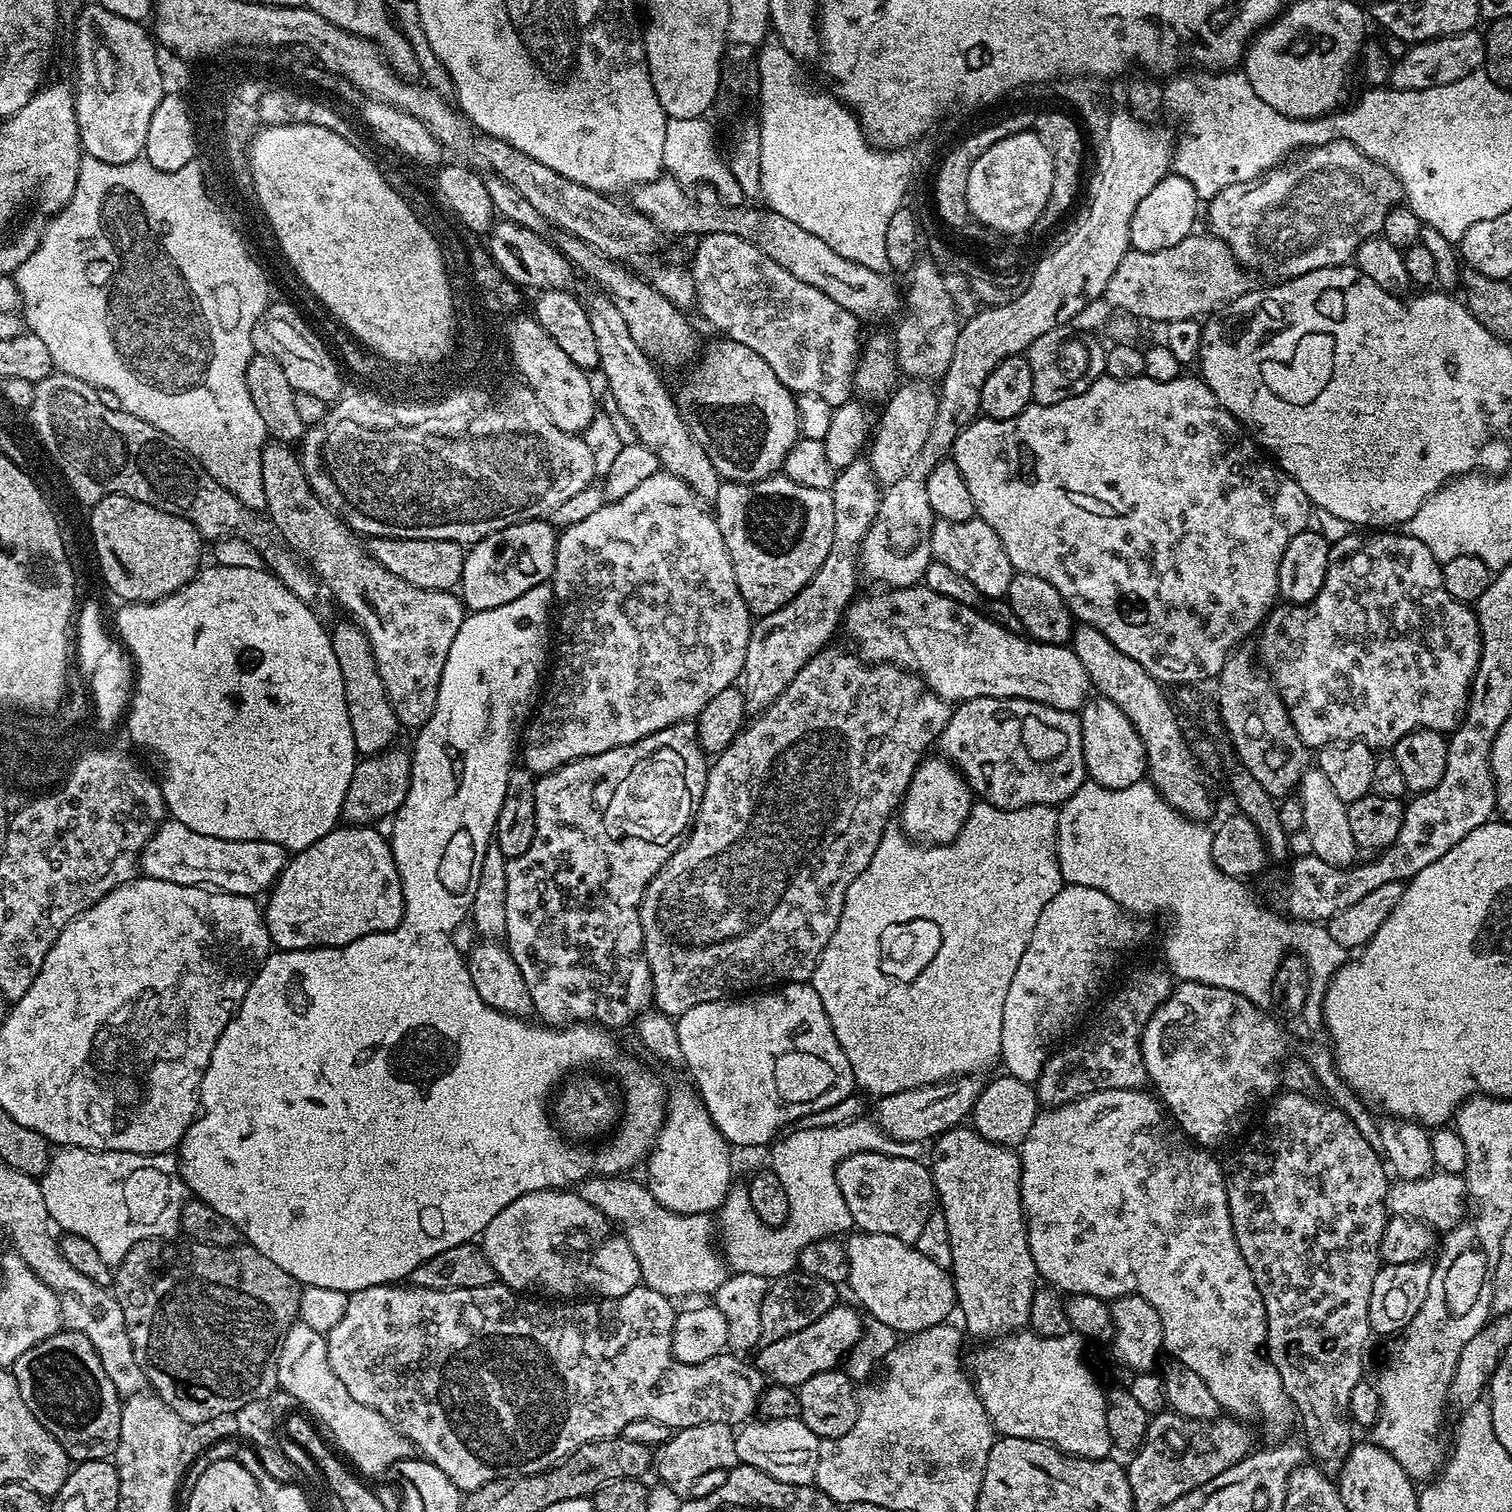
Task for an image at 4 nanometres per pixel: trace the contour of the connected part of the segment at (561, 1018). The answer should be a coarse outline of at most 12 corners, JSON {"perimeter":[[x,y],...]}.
{"perimeter":[[695,723],[543,773],[506,947],[545,1025],[653,1007]]}

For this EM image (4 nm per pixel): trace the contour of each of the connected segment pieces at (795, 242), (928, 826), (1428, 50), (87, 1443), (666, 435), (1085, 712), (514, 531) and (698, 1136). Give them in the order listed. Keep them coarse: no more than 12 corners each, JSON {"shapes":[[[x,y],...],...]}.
{"shapes":[[[680,200],[678,238],[750,241],[862,322],[901,311],[885,273],[782,214]],[[939,755],[921,760],[898,809],[904,835],[955,840],[974,793]],[[1480,30],[1414,44],[1391,65],[1397,92],[1484,68]],[[84,1332],[14,1365],[69,1461],[115,1457],[120,1406]],[[613,298],[586,300],[599,375],[635,439],[705,502],[722,478]],[[1106,697],[1078,713],[1087,779],[1125,788],[1145,779],[1138,730]],[[511,524],[467,549],[458,588],[472,612],[549,583],[557,529]],[[691,1087],[667,1093],[647,1188],[703,1216],[733,1187],[730,1145]]]}

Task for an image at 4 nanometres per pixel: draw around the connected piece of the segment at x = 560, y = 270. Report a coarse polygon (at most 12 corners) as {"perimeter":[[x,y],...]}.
{"perimeter":[[493,223],[486,247],[521,289],[567,289],[574,268],[541,233]]}

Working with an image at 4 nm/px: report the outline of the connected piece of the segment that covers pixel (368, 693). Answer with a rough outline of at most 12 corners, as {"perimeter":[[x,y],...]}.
{"perimeter":[[355,622],[331,629],[357,753],[398,731],[376,659]]}

